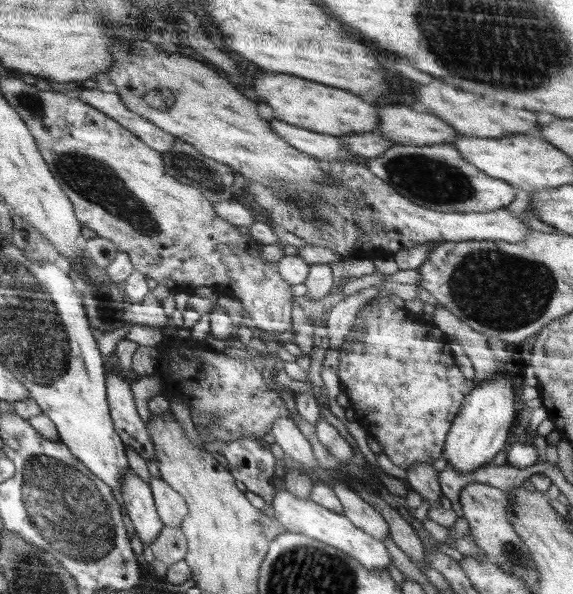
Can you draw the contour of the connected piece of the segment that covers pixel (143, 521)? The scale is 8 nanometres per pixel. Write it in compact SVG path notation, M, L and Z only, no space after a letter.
M130 469L123 475L119 490L134 524L135 533L142 540L144 548L150 547L164 526L157 514L152 488Z

